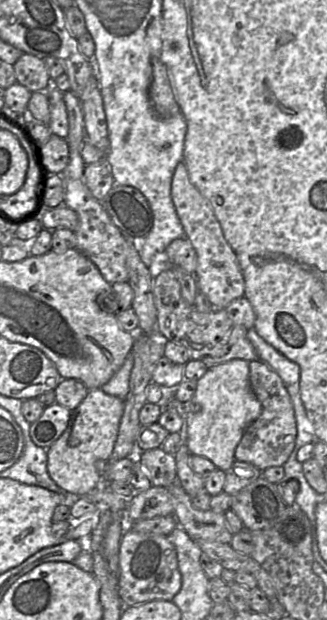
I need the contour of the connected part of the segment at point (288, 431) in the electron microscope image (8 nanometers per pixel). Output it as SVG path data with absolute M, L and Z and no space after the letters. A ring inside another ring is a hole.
M250 361L249 372L251 387L262 404L262 412L245 430L235 449L235 460L250 463L263 472L270 467L283 466L288 461L296 444L296 416L283 380L267 363Z

